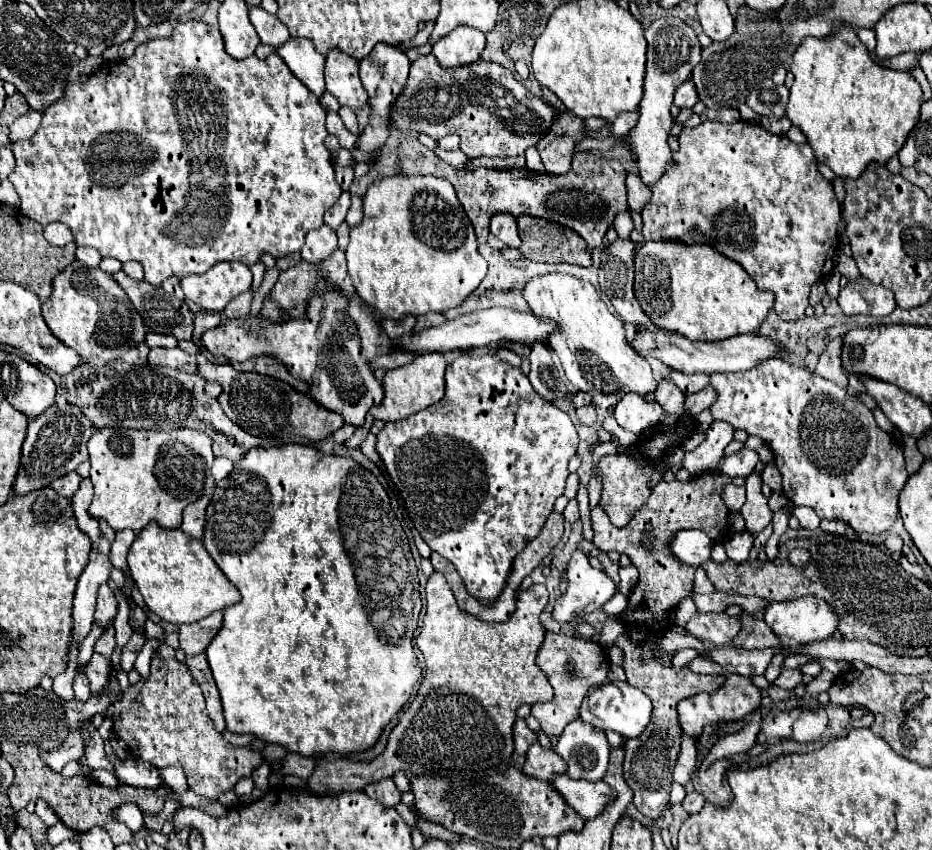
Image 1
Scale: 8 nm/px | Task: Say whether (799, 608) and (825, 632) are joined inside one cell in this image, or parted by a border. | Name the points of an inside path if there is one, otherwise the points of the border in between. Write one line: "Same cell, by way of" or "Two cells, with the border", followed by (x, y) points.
Same cell, by way of (812, 619)

